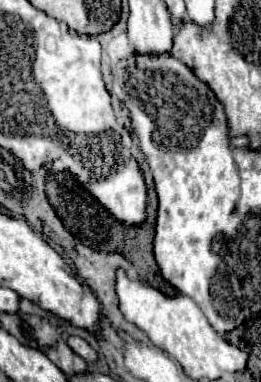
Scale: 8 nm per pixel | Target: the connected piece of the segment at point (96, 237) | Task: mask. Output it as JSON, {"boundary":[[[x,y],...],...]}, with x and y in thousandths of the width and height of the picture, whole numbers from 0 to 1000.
{"boundary":[[[184,445],[176,455],[176,513],[192,524],[192,534],[215,545],[215,560],[238,571],[238,581],[253,586],[253,597],[330,644],[352,644],[383,660],[467,660],[506,696],[529,707],[529,723],[544,728],[544,738],[567,738],[575,749],[621,759],[636,775],[674,775],[682,759],[628,733],[628,723],[613,717],[613,702],[590,681],[590,660],[582,660],[582,623],[590,623],[590,581],[598,581],[598,545],[605,545],[605,524],[598,524],[598,503],[575,471],[575,455],[559,455],[567,471],[567,539],[559,539],[559,581],[529,586],[529,592],[483,592],[467,581],[452,581],[352,508],[330,508],[330,497],[314,497],[314,482],[268,455],[268,450],[207,450]]]}

